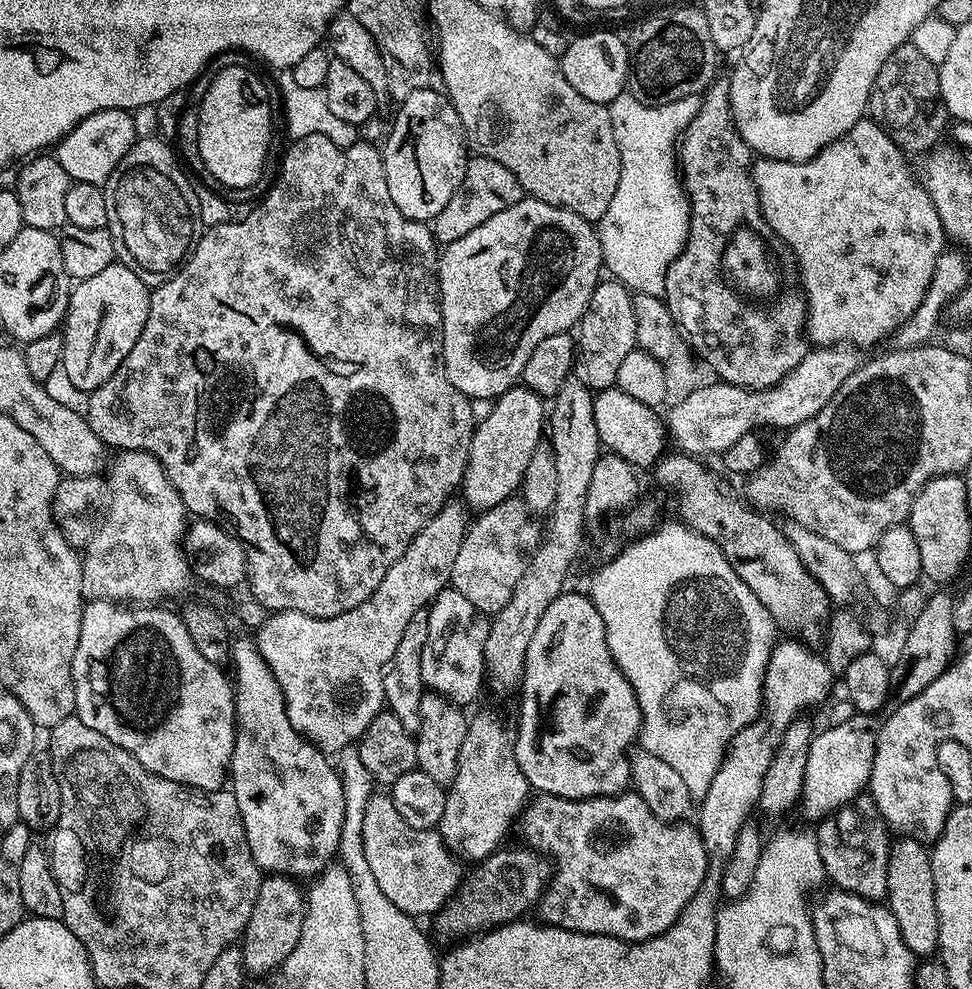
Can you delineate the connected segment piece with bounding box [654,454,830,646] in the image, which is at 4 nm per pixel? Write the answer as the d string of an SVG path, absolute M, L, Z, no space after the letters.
M665 454L656 461L654 473L656 480L664 488L673 488L680 492L680 516L687 527L705 536L707 540L713 540L722 550L722 554L730 562L734 574L754 590L754 598L770 610L774 618L777 629L786 631L788 634L795 634L803 643L809 646L816 646L823 641L826 635L826 625L830 619L830 599L826 590L808 572L807 567L802 564L801 558L795 552L794 546L785 538L781 529L775 524L772 525L767 515L763 511L757 510L748 503L747 499L735 496L728 489L728 484L723 480L725 477L719 471L711 472L707 468L707 463L701 462L695 456L687 454Z

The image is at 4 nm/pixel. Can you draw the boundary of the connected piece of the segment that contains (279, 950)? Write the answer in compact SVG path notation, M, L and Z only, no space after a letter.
M268 874L260 881L258 898L250 914L250 922L244 927L240 952L244 955L244 967L249 973L279 969L290 958L292 948L302 938L306 896L295 879Z

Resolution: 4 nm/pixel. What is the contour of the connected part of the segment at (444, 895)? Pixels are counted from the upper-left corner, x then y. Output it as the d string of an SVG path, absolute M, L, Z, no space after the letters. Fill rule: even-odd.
M374 794L366 802L366 814L362 814L362 846L366 850L366 863L370 865L382 894L386 894L386 898L390 898L390 902L394 902L398 910L413 918L435 917L436 913L456 895L466 876L466 868L463 868L465 865L458 859L457 853L444 845L439 831L410 826L410 822L406 822L406 818L398 814L391 795L388 794Z

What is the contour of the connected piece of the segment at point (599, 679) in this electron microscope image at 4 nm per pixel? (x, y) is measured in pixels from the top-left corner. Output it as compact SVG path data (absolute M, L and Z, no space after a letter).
M565 590L560 595L552 597L550 606L546 606L546 614L542 614L542 619L534 630L534 638L530 638L530 647L527 648L524 659L524 681L518 689L519 696L520 725L515 725L514 728L516 761L526 778L529 789L545 796L557 796L567 800L589 800L595 796L618 796L629 787L629 752L637 743L640 734L640 707L630 682L624 677L622 670L610 654L610 646L606 642L606 626L602 622L602 614L598 614L594 606L591 595L584 593L583 596L580 592Z

